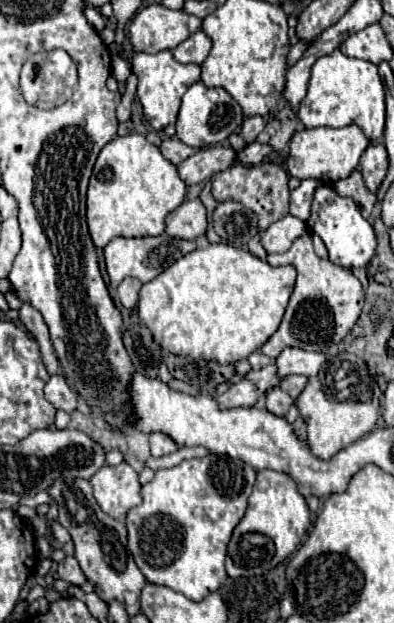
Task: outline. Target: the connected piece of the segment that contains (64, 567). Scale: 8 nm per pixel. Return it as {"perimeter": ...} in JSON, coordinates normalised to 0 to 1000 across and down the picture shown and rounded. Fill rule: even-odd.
{"perimeter":[[[173,892],[173,896],[147,902],[147,925],[157,931],[168,931],[173,937],[188,937],[188,941],[208,941],[218,934],[218,925],[208,921],[188,892]]]}

